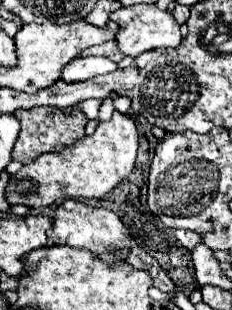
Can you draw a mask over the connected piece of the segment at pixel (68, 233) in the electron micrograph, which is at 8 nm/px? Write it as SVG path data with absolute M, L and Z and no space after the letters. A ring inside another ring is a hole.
M67 199L63 201L57 211L55 211L55 217L53 217L53 227L47 231L47 237L51 243L55 245L71 245L71 247L81 247L81 249L89 249L91 253L95 253L99 259L115 265L115 263L129 263L131 267L135 269L145 269L151 279L153 279L153 285L165 293L173 293L177 291L177 287L173 285L173 281L169 279L169 275L161 269L161 265L151 257L147 255L131 237L131 233L127 231L127 227L121 223L121 219L113 213L113 211L107 211L107 209L97 209L97 207L89 207L81 201L73 201L73 199Z

